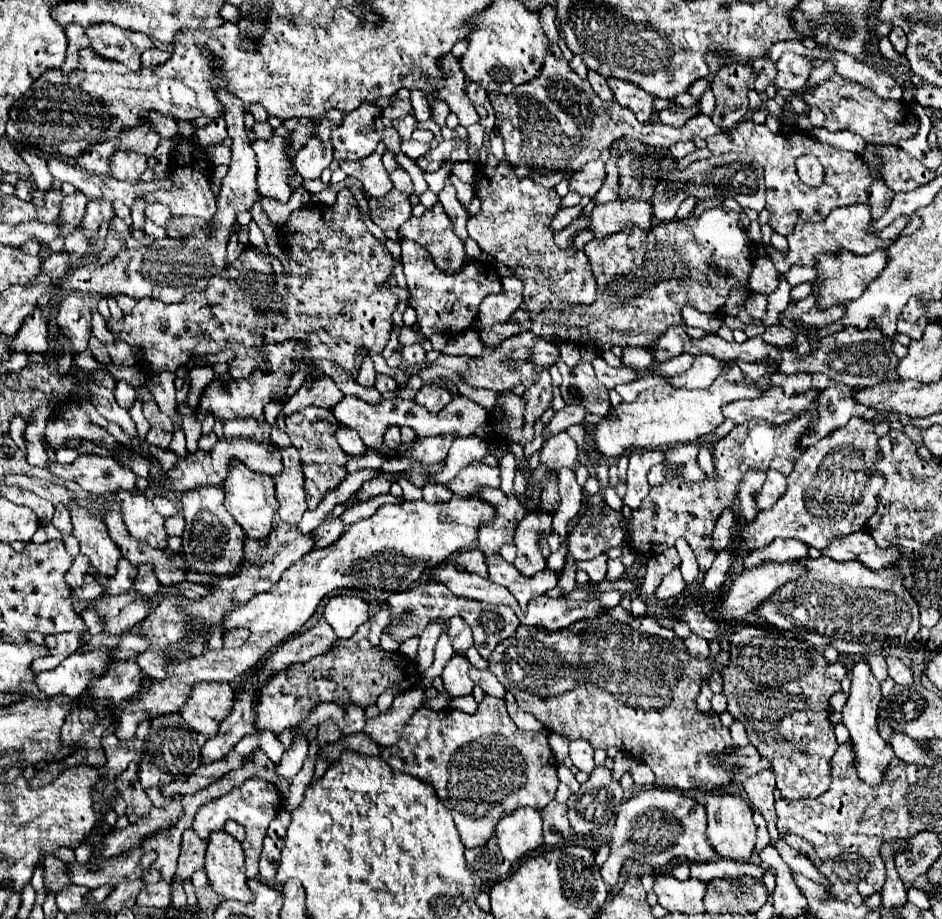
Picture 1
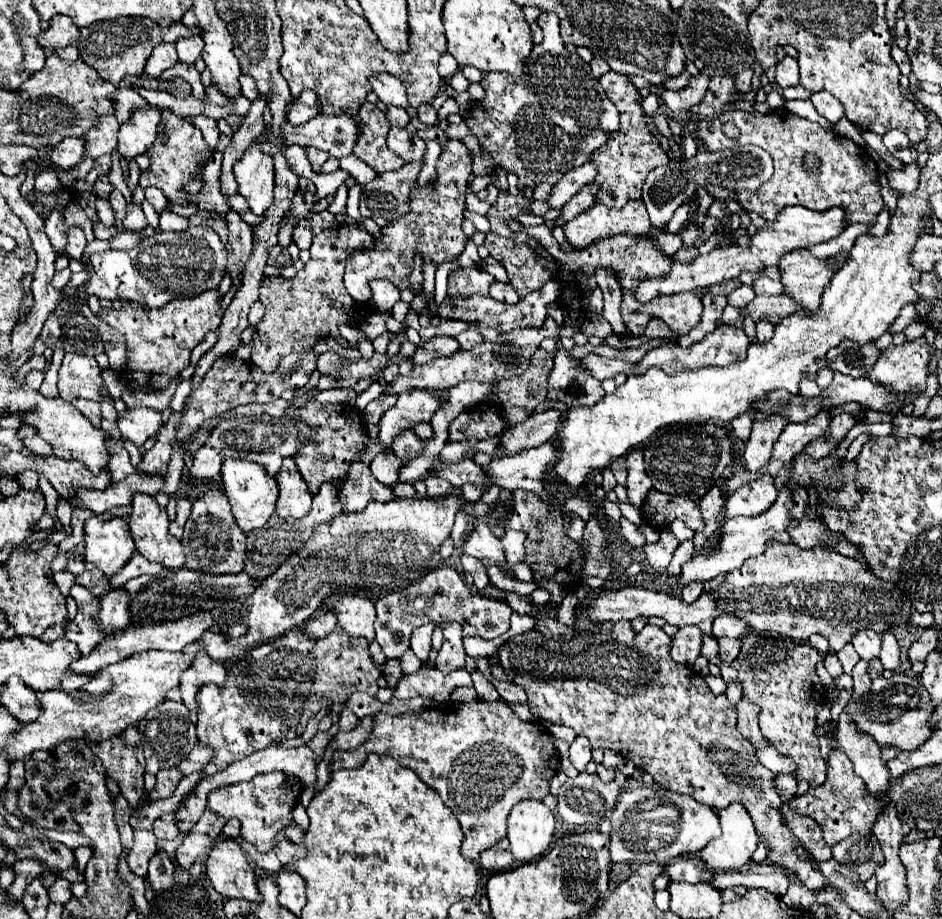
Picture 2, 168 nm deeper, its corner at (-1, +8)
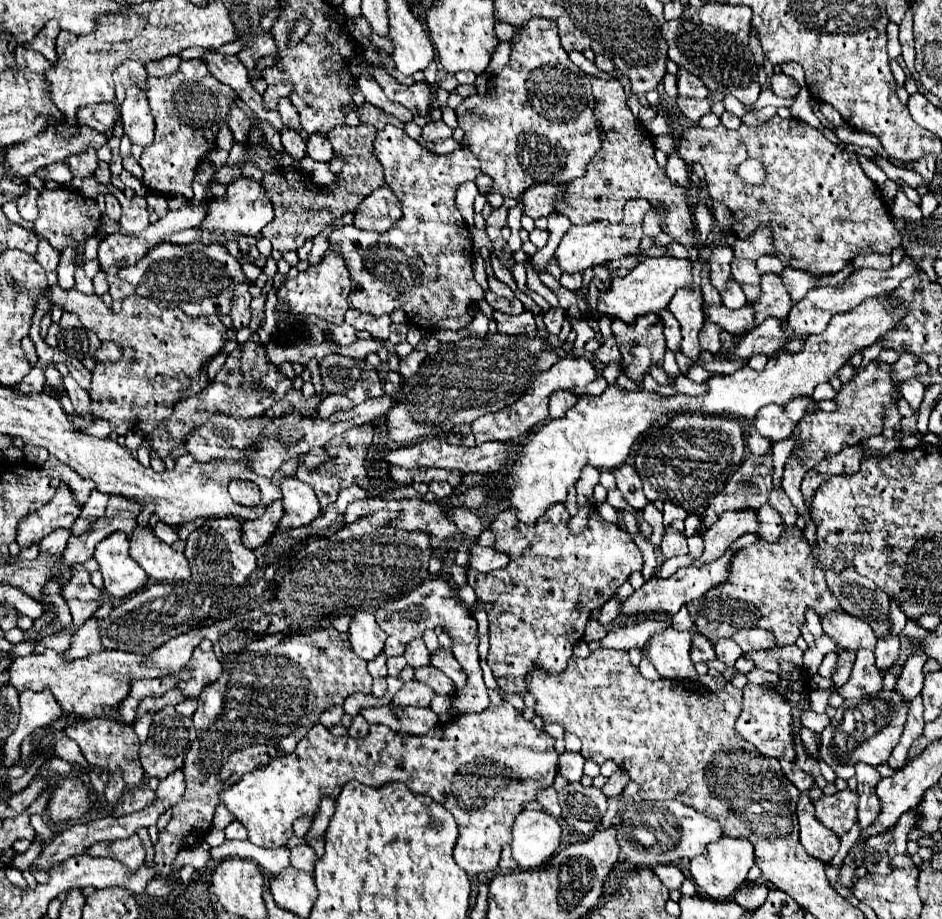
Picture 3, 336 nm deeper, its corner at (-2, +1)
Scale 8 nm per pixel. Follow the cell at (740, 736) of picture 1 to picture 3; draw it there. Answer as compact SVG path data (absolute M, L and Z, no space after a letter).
M762 684L744 686L744 708L736 720L736 730L744 740L754 744L764 756L792 762L796 754L792 750L792 708L784 702L784 698L780 698L780 694L774 694Z

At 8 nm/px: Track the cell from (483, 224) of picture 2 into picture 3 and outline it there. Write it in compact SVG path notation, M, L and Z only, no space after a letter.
M491 250L492 253L492 258L491 258L491 263L492 263L492 268L494 271L495 276L505 284L507 284L513 291L516 290L517 285L512 277L510 271L508 268L504 267L496 254L494 253L494 250Z

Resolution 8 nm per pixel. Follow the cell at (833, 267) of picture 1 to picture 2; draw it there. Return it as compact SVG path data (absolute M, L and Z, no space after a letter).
M799 249L787 253L779 261L779 269L785 293L799 301L807 311L815 313L823 287L831 279L835 267L827 259L817 259L807 249Z

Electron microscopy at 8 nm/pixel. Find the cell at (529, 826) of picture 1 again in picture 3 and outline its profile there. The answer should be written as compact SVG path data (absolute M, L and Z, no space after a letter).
M524 810L512 828L512 858L522 870L544 866L560 844L560 824L542 810Z

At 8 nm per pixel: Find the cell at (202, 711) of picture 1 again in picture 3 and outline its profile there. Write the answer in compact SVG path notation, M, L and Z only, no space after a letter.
M202 640L200 646L196 646L196 650L192 654L192 662L188 662L188 666L190 666L190 670L194 670L192 678L178 682L180 692L188 698L198 698L202 688L206 684L214 682L222 674L222 664L216 658L210 640Z

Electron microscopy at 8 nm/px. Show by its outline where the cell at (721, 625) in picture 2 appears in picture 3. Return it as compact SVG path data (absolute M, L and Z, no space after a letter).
M748 628L748 630L738 630L732 640L742 648L742 652L756 652L756 650L772 650L778 648L776 638L762 628Z

